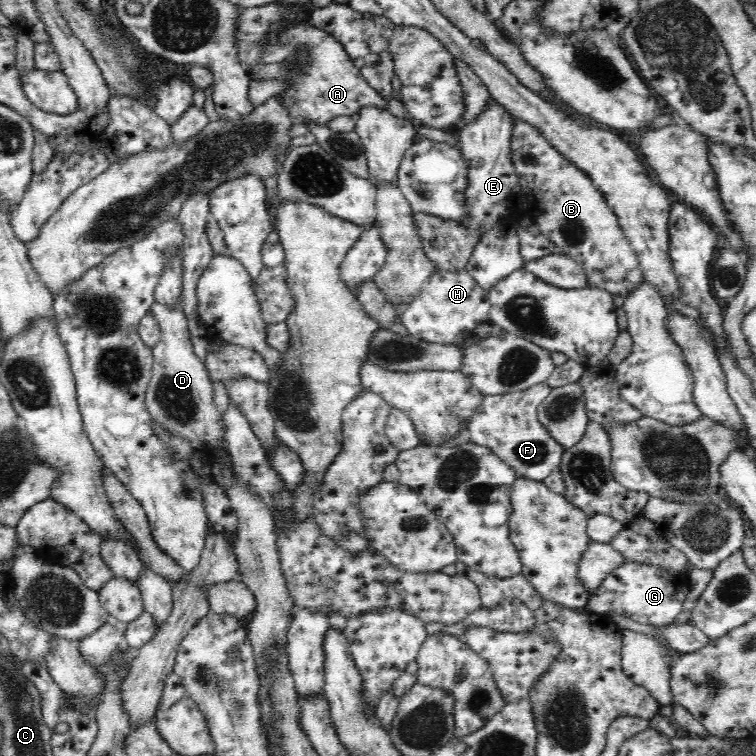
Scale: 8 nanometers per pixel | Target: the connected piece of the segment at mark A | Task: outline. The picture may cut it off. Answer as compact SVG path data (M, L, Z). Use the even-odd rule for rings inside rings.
M306 19L295 22L293 25L290 24L282 32L278 32L278 40L264 46L260 62L249 74L251 78L258 80L282 78L282 81L290 83L290 86L285 88L279 97L294 123L302 122L307 126L310 122L314 122L328 126L332 119L339 116L356 116L366 106L374 105L376 108L388 110L388 100L382 98L368 84L360 69L353 63L353 60L350 60L342 43L329 32L310 25Z

